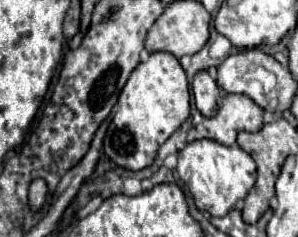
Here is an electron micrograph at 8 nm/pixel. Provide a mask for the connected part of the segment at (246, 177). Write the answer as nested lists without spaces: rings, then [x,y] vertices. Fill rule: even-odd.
[[[200,139],[188,143],[178,153],[180,179],[188,185],[190,195],[200,211],[208,211],[212,217],[224,217],[238,199],[244,199],[256,181],[256,163],[240,147],[226,147],[212,139]]]

